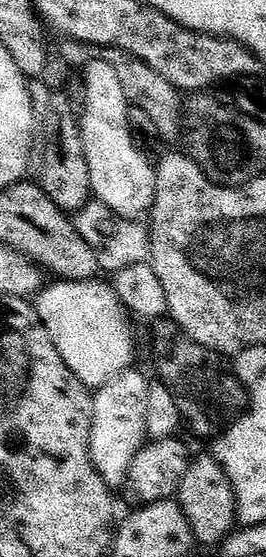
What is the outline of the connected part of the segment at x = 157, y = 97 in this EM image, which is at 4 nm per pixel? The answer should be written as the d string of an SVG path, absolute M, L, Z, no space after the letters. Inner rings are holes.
M64 44L60 54L70 65L77 66L77 68L83 68L88 63L97 60L110 64L110 68L114 68L114 72L118 75L118 80L122 84L122 92L126 92L129 103L142 107L150 115L150 120L154 120L154 128L158 128L161 139L168 143L176 142L179 138L182 138L182 128L180 132L180 125L182 127L185 125L186 114L182 109L181 91L177 90L174 84L170 84L170 80L158 76L158 72L154 72L154 68L150 68L142 60L138 60L134 56L130 56L113 46Z

